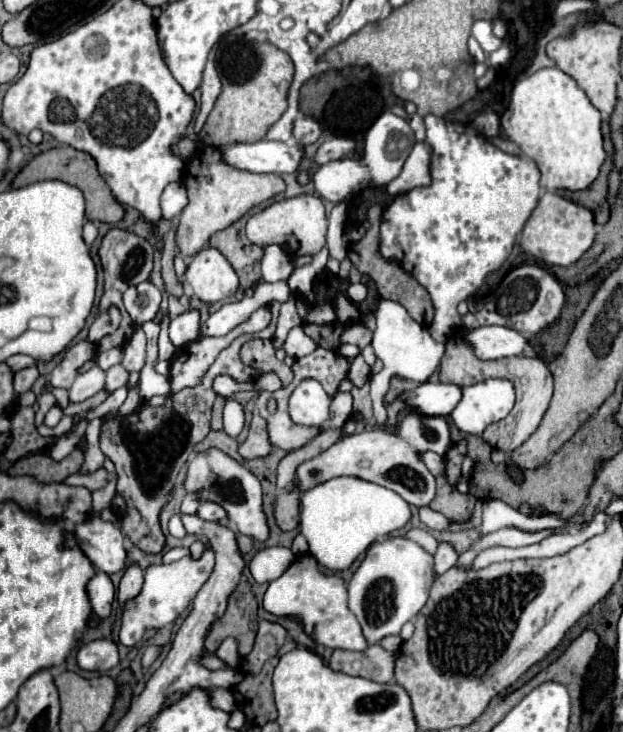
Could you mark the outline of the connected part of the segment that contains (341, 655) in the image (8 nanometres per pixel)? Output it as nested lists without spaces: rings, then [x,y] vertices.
[[[371,645],[361,653],[335,649],[329,667],[337,673],[347,673],[353,677],[365,677],[375,683],[389,683],[393,679],[395,655],[385,651],[381,645]]]

